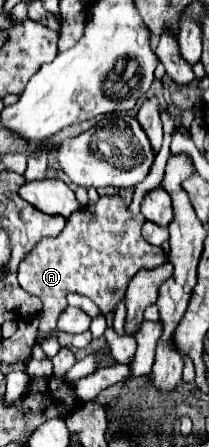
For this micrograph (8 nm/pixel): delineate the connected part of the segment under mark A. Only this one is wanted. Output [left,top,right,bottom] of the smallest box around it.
[18,196,168,338]

